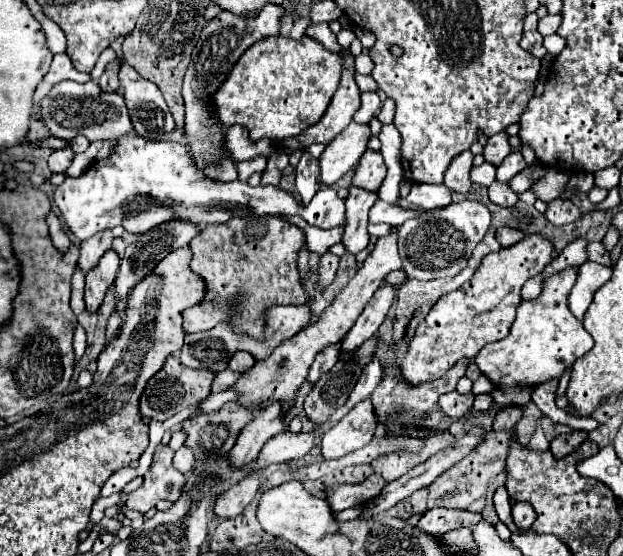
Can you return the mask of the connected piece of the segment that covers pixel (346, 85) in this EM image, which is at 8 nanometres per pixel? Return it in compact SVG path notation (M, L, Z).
M343 49L341 59L343 59L341 81L339 81L339 87L337 87L325 115L311 127L307 127L303 133L299 133L297 137L284 140L282 146L287 155L297 149L305 149L303 143L325 143L327 145L353 119L353 113L359 107L359 95L361 95L359 87L353 79L355 77L355 57L351 55L349 49Z

